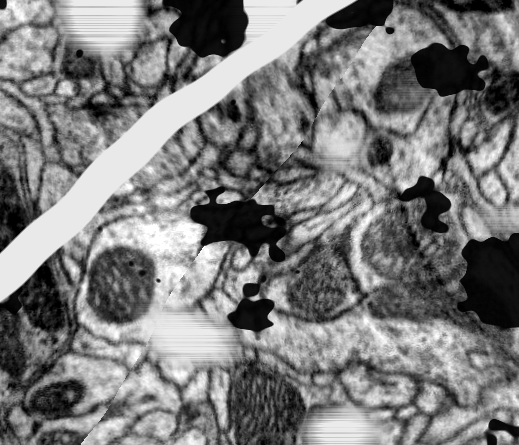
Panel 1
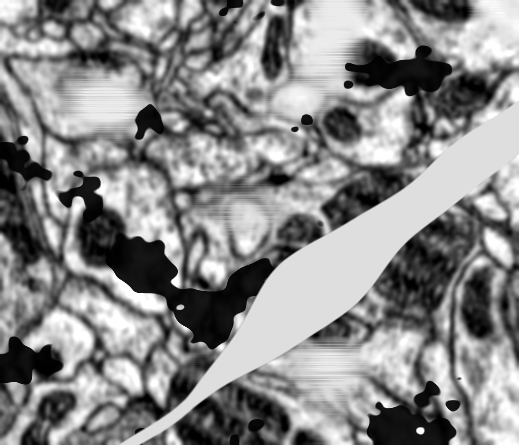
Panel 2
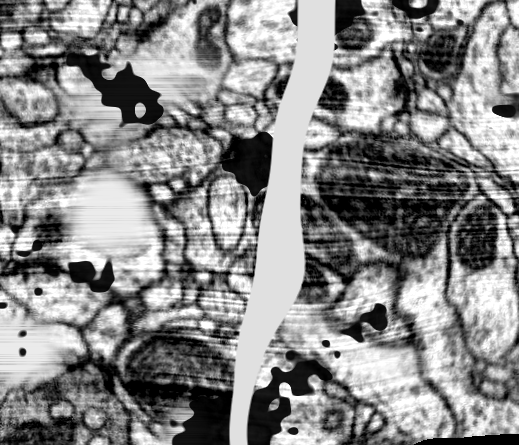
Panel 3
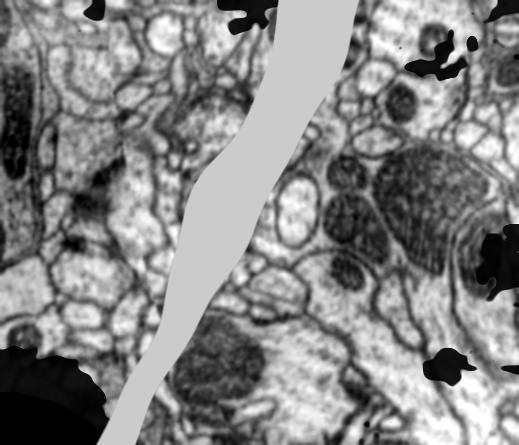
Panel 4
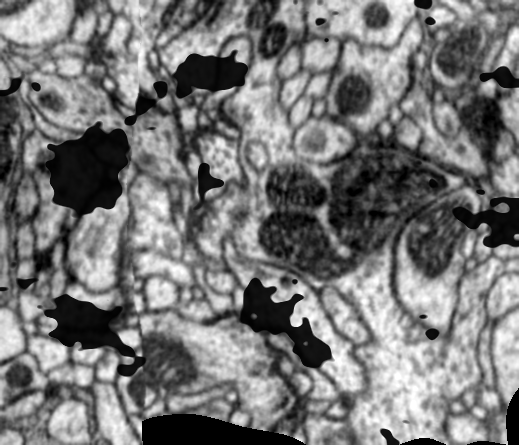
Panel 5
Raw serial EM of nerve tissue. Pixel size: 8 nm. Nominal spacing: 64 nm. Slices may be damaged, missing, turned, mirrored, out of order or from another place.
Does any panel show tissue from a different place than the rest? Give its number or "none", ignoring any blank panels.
none

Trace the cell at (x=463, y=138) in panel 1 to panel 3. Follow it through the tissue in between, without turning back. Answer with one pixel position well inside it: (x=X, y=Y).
(x=431, y=102)

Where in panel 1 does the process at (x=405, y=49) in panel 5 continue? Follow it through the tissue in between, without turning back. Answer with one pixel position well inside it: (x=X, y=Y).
(x=410, y=166)

